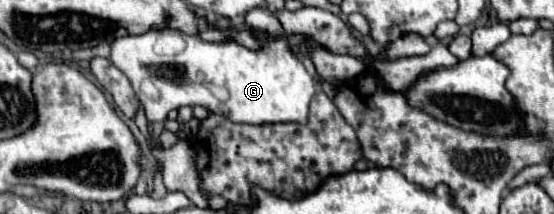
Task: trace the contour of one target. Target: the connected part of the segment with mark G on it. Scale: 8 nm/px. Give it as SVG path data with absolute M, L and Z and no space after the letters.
M165 28L165 30L149 30L149 32L139 34L139 36L123 36L123 38L117 38L117 40L111 44L111 62L129 78L129 82L131 82L131 86L133 86L137 98L139 98L141 104L145 106L145 114L147 114L147 120L149 120L149 122L163 122L163 120L167 120L169 110L173 110L173 108L197 106L197 104L201 104L201 106L209 108L209 112L229 116L231 122L241 122L241 124L277 124L277 122L299 122L299 124L305 124L305 122L307 122L307 112L309 112L309 102L311 102L311 98L313 98L313 94L315 94L315 82L313 82L313 78L307 74L307 70L305 70L305 66L301 64L301 60L299 60L297 56L293 56L293 52L289 50L289 46L287 46L283 40L273 40L273 38L267 36L267 34L261 34L261 36L269 38L269 42L267 42L261 50L253 52L253 50L247 50L247 48L235 44L235 42L223 42L223 44L205 42L205 40L201 40L201 38L197 38L197 36L187 36L187 34L179 32L179 30L169 30L169 28Z

